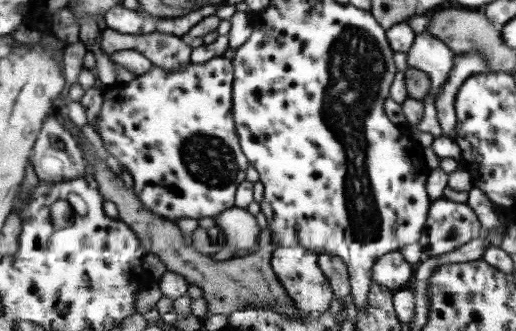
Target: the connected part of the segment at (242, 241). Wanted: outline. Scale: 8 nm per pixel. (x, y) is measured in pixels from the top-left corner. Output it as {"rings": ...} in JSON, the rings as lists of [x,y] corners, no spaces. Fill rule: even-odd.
{"rings":[[[232,207],[224,214],[214,217],[214,221],[225,234],[228,245],[234,249],[248,249],[255,253],[260,241],[260,225],[256,215],[244,208]]]}

